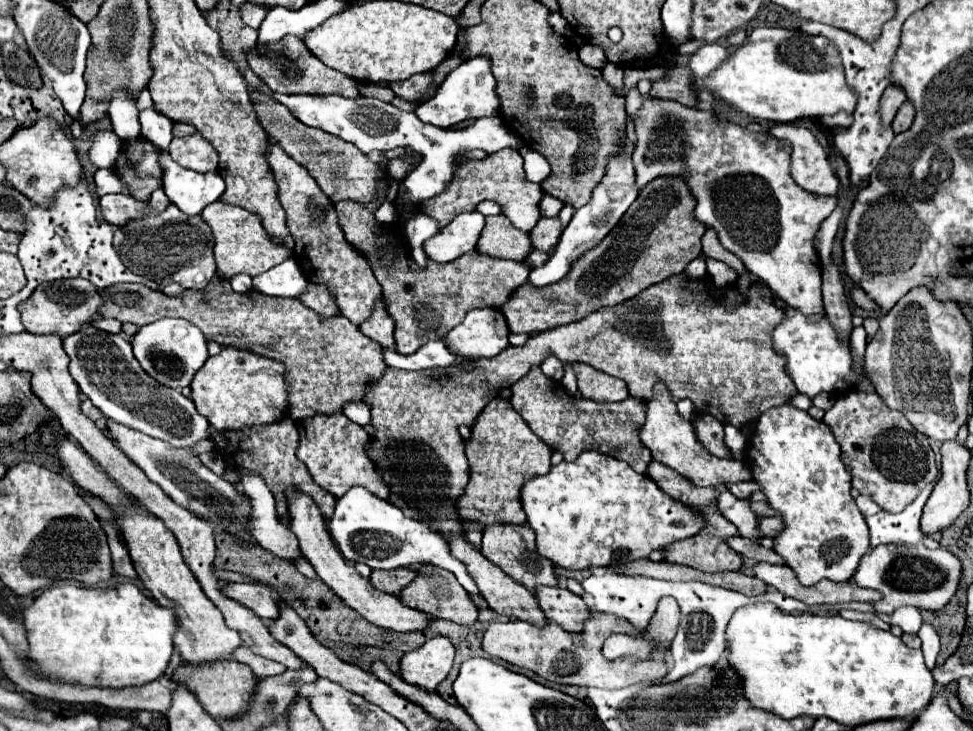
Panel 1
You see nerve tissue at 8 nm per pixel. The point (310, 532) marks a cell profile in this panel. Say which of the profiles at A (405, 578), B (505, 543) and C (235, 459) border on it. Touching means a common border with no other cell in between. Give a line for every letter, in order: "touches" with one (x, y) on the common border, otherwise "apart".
A: touches (381, 590)
B: apart
C: touches (308, 496)

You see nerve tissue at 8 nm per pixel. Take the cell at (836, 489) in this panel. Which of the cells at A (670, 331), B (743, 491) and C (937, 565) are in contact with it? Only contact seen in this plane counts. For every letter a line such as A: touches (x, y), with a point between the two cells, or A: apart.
A: touches (770, 408)
B: touches (757, 484)
C: touches (859, 563)

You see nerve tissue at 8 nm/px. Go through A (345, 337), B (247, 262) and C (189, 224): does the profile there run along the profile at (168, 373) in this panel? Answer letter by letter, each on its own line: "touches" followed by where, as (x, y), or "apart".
A: touches (180, 318)
B: apart
C: apart

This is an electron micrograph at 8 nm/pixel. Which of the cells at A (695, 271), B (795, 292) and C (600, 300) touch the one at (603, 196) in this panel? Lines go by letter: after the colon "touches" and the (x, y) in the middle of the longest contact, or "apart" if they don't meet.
A: apart
B: touches (634, 168)
C: touches (588, 249)

